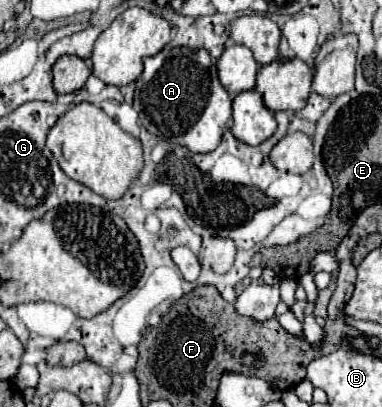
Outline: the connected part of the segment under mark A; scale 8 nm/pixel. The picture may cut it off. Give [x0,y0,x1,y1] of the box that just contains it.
[134,48,232,154]

